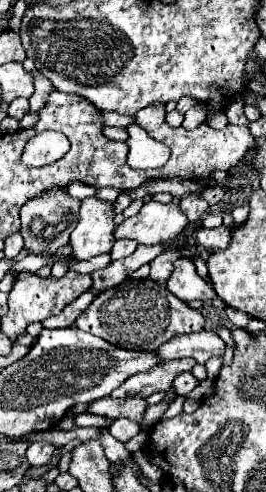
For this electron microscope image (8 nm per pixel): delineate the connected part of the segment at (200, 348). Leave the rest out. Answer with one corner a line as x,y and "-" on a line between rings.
202,330
202,332
172,338
164,346
158,346
154,354
164,362
174,360
174,358
194,358
198,364
206,364
208,358
222,356
224,348
226,346
216,332

